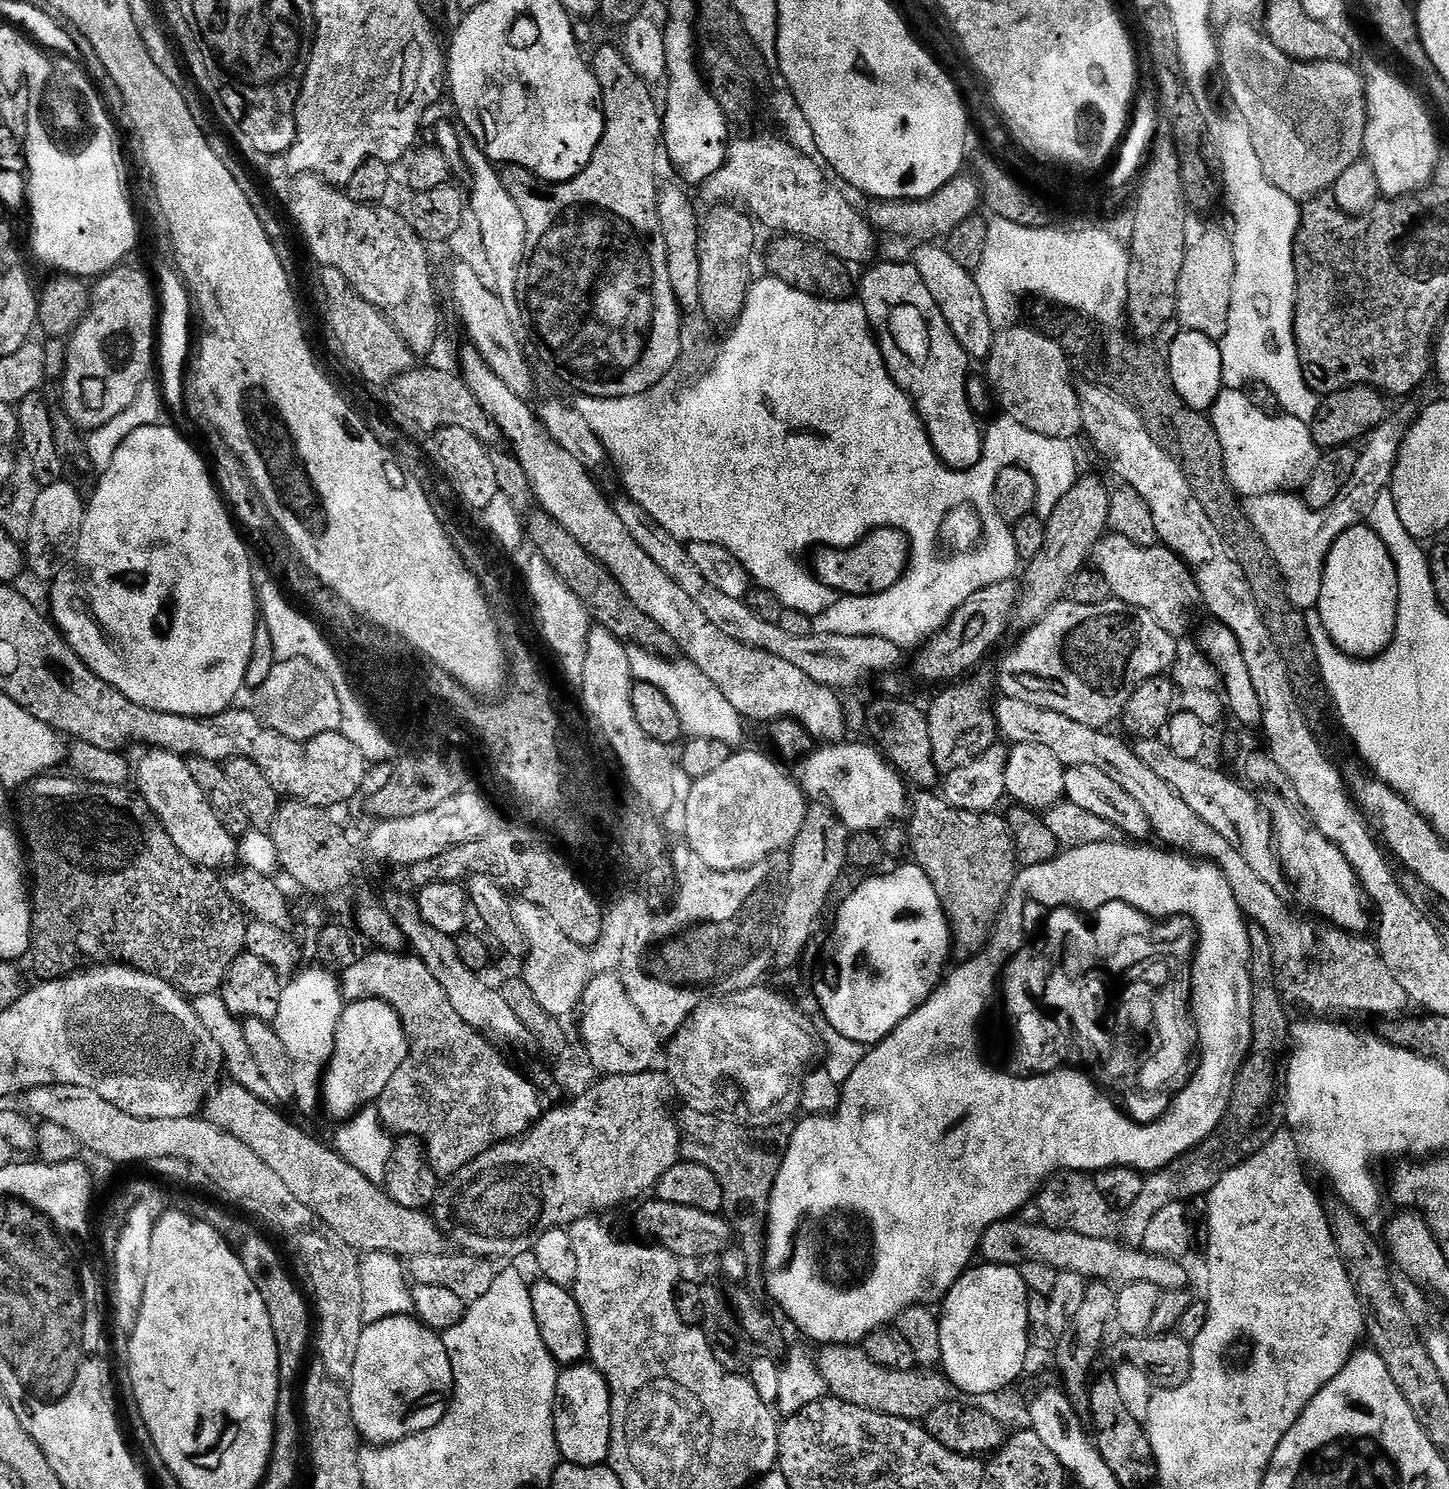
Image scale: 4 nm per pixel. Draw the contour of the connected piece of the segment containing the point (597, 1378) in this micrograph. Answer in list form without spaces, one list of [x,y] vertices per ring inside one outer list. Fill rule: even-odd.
[[[591,1363],[565,1367],[556,1383],[556,1445],[567,1463],[594,1466],[607,1461],[612,1429],[612,1395],[606,1378]]]

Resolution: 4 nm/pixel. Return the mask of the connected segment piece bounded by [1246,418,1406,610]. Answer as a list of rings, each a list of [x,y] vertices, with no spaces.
[[[1385,419],[1380,427],[1367,437],[1358,458],[1358,466],[1346,486],[1346,490],[1329,508],[1316,512],[1304,505],[1296,494],[1275,492],[1265,496],[1250,496],[1246,500],[1246,511],[1250,522],[1274,554],[1278,566],[1288,583],[1290,602],[1301,610],[1312,610],[1319,605],[1322,594],[1324,563],[1328,560],[1334,542],[1346,530],[1367,521],[1372,509],[1377,507],[1380,495],[1392,483],[1394,466],[1406,435],[1406,424],[1400,420]]]

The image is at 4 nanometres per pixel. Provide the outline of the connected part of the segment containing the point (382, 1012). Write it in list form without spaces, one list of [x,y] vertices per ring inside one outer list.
[[[353,1000],[340,1019],[334,1054],[324,1070],[322,1108],[336,1122],[352,1119],[361,1108],[375,1105],[408,1057],[408,1034],[399,1014],[381,1000]]]

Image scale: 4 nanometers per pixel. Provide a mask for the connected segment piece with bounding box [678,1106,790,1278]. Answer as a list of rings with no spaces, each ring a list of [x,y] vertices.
[[[687,1106],[681,1109],[678,1112],[680,1155],[689,1164],[706,1166],[706,1170],[710,1170],[710,1174],[714,1174],[714,1178],[722,1182],[723,1215],[739,1240],[739,1251],[748,1257],[751,1275],[763,1277],[770,1198],[776,1185],[778,1170],[784,1168],[789,1133],[783,1132],[785,1129],[780,1126],[749,1130],[738,1124],[730,1124],[718,1116],[698,1114],[698,1110]]]

